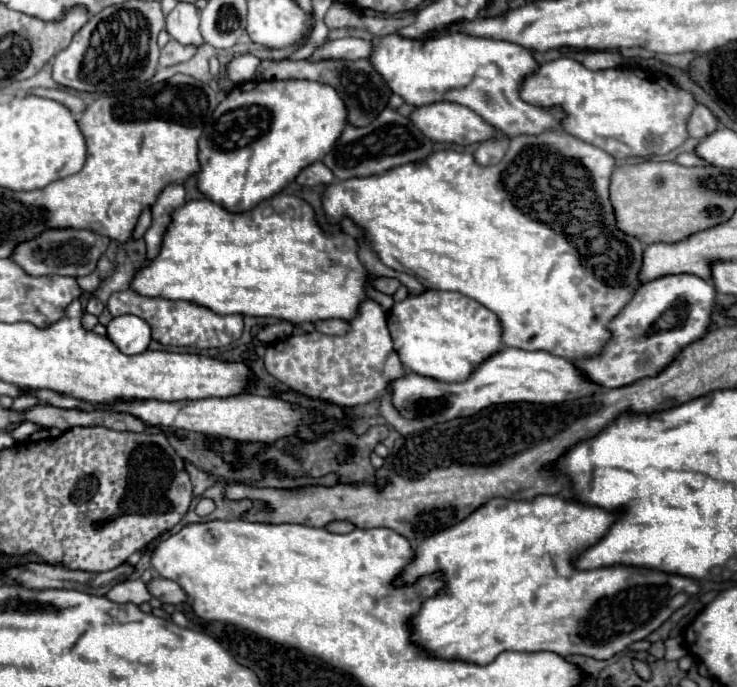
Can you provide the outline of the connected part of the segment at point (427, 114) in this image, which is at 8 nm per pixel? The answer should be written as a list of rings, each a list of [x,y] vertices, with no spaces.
[[[447,100],[415,108],[409,120],[433,142],[445,144],[467,146],[495,134],[495,128],[483,122],[475,112]]]

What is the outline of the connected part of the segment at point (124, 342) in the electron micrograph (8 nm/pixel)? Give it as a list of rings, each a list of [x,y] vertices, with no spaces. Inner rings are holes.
[[[117,316],[107,324],[107,338],[123,354],[141,354],[151,342],[151,328],[137,316]]]

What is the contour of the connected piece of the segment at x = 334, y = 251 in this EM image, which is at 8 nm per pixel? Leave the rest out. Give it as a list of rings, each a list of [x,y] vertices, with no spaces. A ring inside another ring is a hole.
[[[275,194],[243,214],[225,212],[207,198],[175,208],[161,240],[161,252],[137,268],[129,288],[139,296],[187,300],[215,314],[271,316],[299,324],[315,322],[317,318],[355,318],[355,306],[359,306],[359,298],[365,298],[365,280],[367,274],[363,274],[363,264],[357,258],[357,242],[351,236],[343,232],[325,234],[317,226],[313,208],[305,200],[289,194]]]

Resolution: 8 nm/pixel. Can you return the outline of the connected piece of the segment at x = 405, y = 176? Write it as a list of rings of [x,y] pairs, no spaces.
[[[547,130],[539,136],[527,136],[527,134],[515,136],[511,140],[507,154],[495,166],[477,164],[475,156],[471,152],[439,150],[421,162],[395,166],[381,176],[377,174],[377,176],[365,176],[365,178],[349,178],[349,180],[341,180],[337,184],[329,184],[321,196],[321,204],[323,204],[323,212],[325,212],[325,218],[329,224],[339,224],[343,218],[353,220],[365,232],[365,238],[367,238],[371,250],[377,254],[377,258],[383,264],[417,278],[425,288],[457,290],[457,292],[477,300],[487,310],[491,310],[501,322],[501,340],[505,346],[513,346],[513,348],[521,348],[521,350],[545,350],[549,354],[573,360],[573,358],[595,356],[605,346],[605,342],[611,336],[611,332],[607,330],[607,322],[611,322],[611,318],[615,318],[615,314],[619,314],[619,310],[631,300],[631,296],[639,288],[637,274],[639,274],[645,244],[623,234],[615,226],[615,214],[613,214],[611,202],[609,202],[609,180],[611,180],[611,172],[615,170],[615,164],[617,164],[615,158],[611,154],[603,152],[601,148],[593,148],[591,144],[587,144],[571,134]]]

